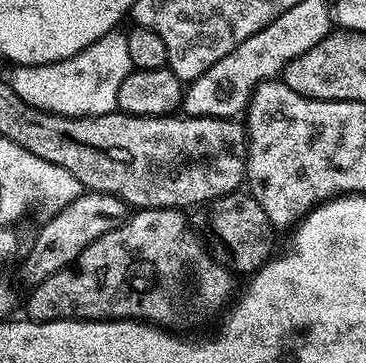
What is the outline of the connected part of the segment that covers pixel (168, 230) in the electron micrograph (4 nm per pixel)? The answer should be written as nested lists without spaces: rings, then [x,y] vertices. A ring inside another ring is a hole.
[[[176,208],[135,211],[116,230],[108,230],[108,234],[96,238],[67,268],[33,285],[25,315],[32,320],[140,320],[163,330],[200,327],[231,303],[235,277],[229,268],[214,259],[203,237],[201,240],[190,229],[186,216],[185,211]]]

